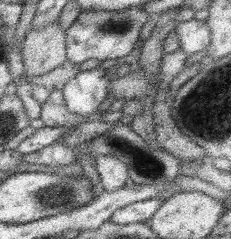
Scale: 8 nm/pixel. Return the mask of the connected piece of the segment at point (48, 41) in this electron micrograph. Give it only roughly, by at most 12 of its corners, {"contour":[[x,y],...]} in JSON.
{"contour":[[58,21],[29,29],[23,43],[28,77],[67,58]]}

